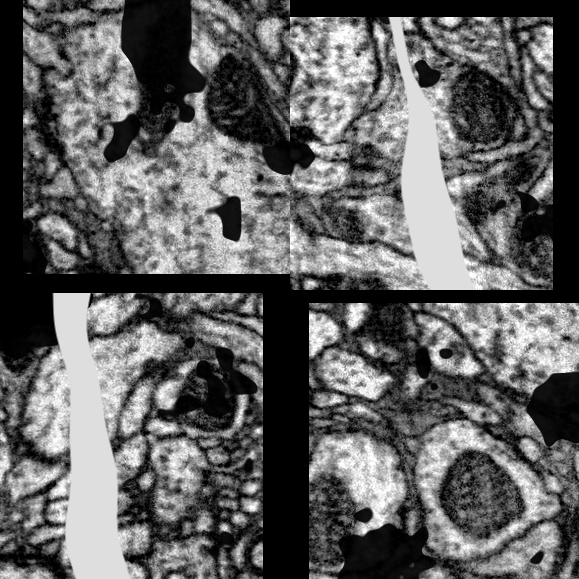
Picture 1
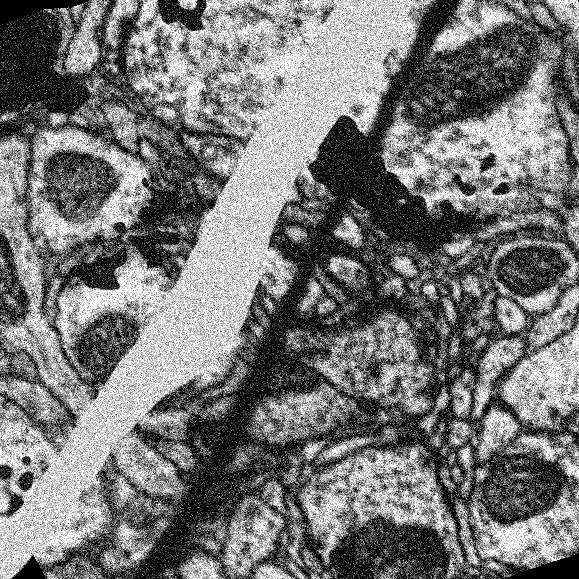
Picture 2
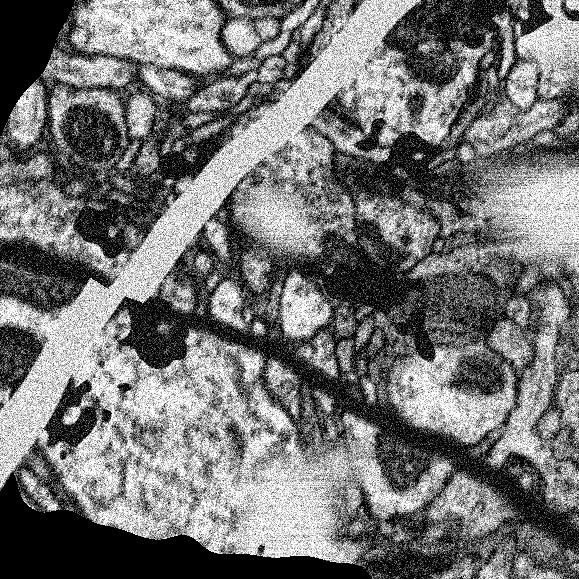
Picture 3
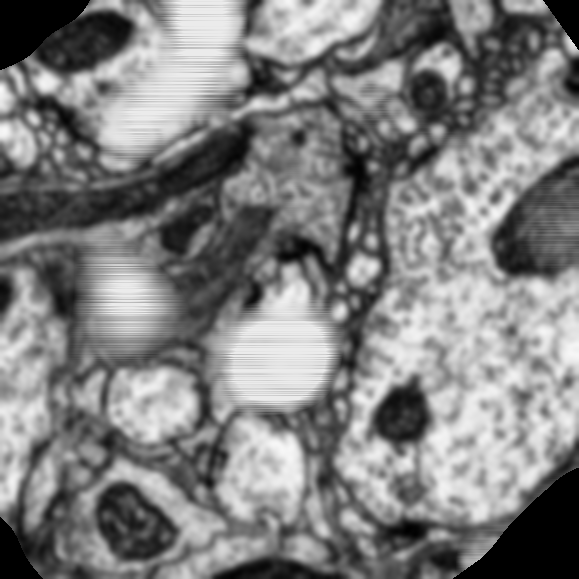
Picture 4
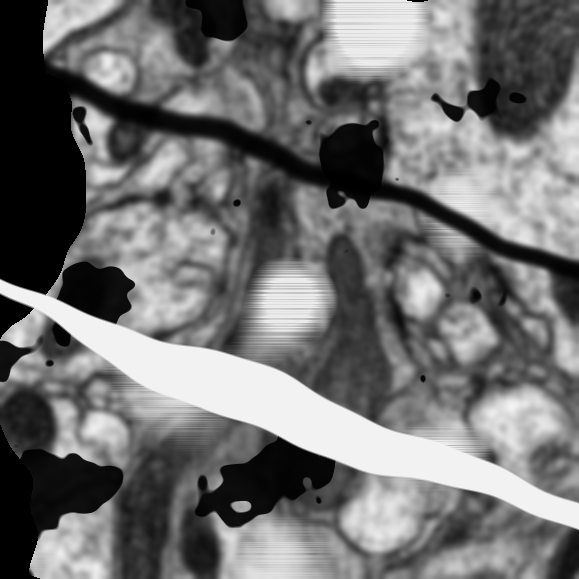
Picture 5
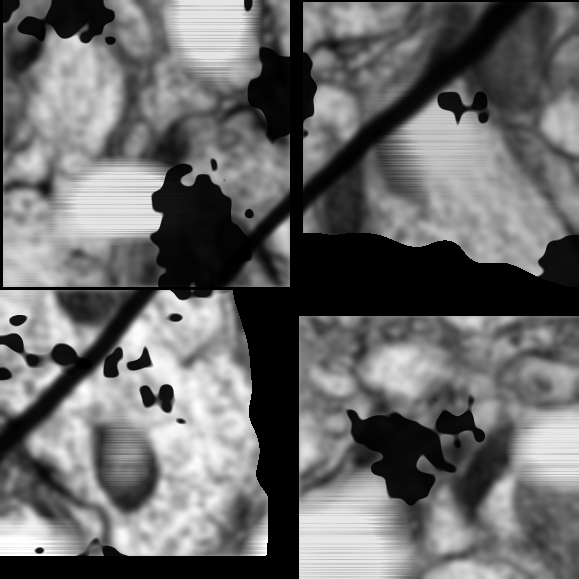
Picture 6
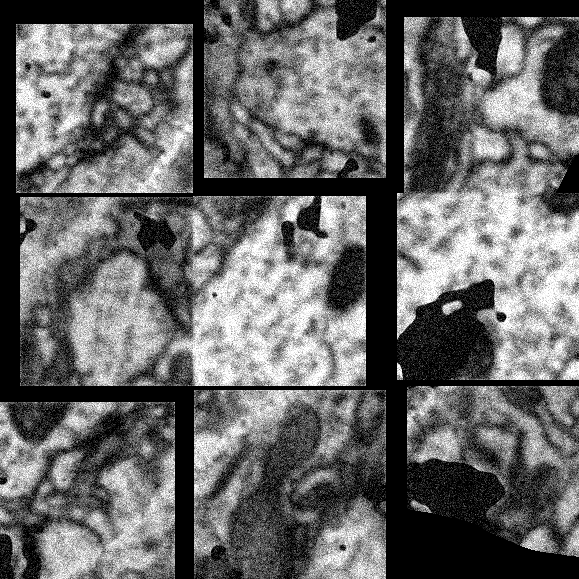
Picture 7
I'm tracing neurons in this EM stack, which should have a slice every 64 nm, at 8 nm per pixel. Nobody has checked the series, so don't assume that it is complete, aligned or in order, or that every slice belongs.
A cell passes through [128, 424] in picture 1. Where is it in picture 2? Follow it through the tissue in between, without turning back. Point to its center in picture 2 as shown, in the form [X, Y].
[548, 326]

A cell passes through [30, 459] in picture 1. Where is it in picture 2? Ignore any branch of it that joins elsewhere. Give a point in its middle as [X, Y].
[500, 427]

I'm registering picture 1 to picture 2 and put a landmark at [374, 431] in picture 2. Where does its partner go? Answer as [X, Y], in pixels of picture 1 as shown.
[382, 41]

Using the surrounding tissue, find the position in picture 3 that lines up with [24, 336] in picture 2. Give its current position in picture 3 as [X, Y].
[532, 443]

